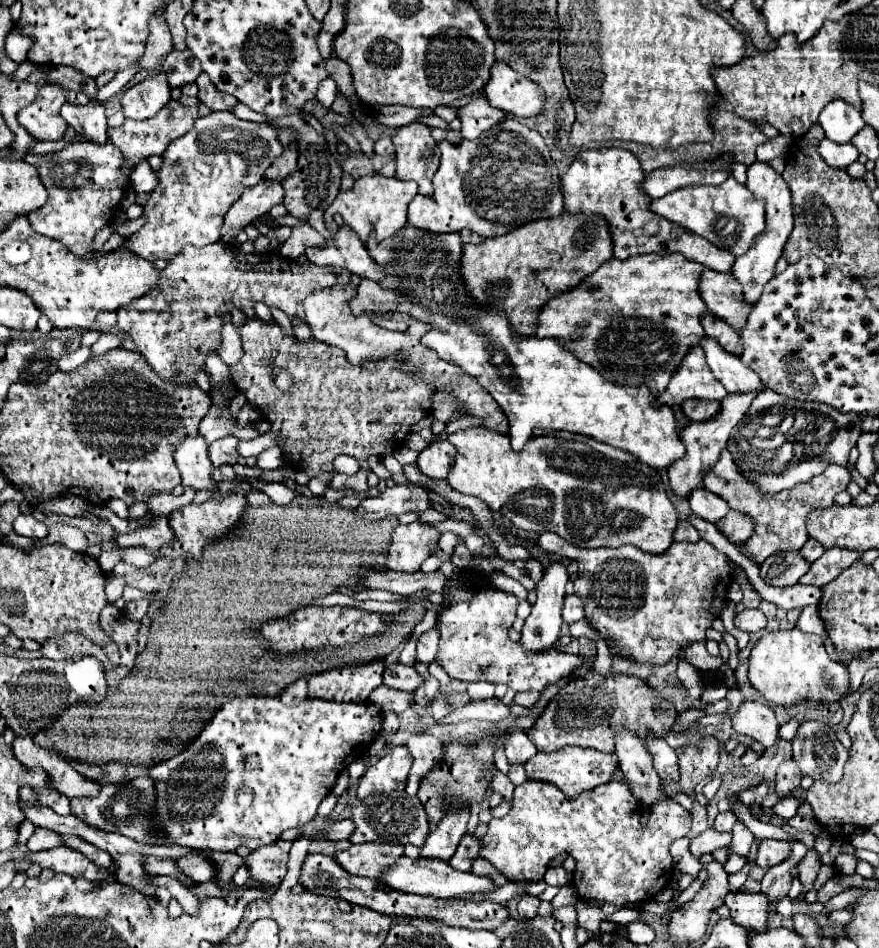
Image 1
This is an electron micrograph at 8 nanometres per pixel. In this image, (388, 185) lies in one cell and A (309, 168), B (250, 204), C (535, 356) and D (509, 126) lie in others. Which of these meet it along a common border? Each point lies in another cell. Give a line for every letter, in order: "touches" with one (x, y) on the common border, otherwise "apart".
A: touches (333, 201)
B: apart
C: touches (386, 238)
D: touches (408, 206)

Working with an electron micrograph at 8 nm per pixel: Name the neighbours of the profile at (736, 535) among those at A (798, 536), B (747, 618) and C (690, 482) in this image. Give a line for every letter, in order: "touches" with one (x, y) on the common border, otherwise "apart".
A: touches (749, 518)
B: apart
C: apart

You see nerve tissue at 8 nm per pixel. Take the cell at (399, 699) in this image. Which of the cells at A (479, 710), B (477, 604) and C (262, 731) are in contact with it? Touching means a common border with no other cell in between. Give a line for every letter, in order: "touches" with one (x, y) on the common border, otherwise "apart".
A: apart
B: apart
C: touches (375, 705)

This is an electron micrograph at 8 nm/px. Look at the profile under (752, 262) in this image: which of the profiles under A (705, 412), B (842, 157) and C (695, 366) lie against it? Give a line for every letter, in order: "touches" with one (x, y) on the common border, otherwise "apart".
A: apart
B: apart
C: apart

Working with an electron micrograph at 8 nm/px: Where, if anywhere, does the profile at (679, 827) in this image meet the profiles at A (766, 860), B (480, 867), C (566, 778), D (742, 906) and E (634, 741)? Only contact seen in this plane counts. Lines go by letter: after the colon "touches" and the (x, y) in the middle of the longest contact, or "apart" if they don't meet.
A: apart
B: touches (494, 867)
C: touches (563, 792)
D: apart
E: touches (632, 794)

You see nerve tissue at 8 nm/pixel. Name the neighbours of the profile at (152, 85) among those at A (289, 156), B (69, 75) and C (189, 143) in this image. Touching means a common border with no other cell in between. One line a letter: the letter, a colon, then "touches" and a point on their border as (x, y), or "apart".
A: apart
B: apart
C: apart

